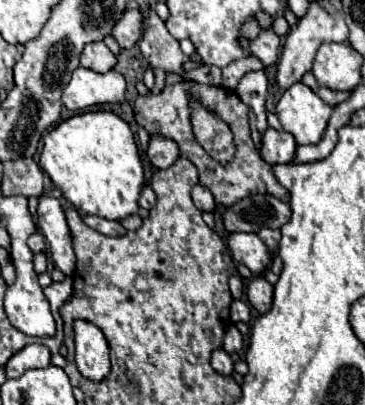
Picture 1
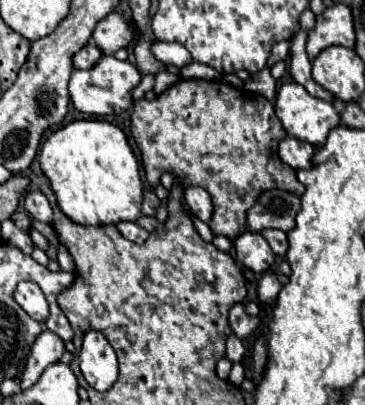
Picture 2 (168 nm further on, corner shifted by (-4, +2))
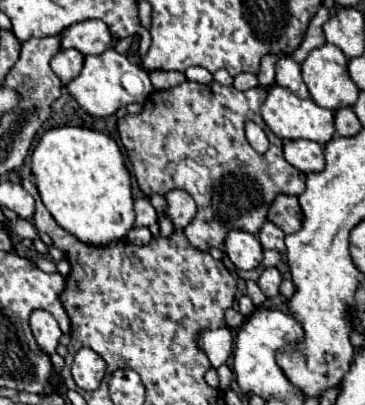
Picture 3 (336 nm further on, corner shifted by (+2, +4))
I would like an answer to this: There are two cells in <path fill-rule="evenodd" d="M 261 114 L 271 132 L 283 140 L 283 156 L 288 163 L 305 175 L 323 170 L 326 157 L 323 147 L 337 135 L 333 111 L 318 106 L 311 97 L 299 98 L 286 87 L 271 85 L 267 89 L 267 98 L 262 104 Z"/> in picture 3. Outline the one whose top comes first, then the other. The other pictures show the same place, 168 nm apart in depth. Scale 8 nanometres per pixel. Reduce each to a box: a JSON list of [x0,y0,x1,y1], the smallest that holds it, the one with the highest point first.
[[261,85,337,146],[283,140,325,175]]

